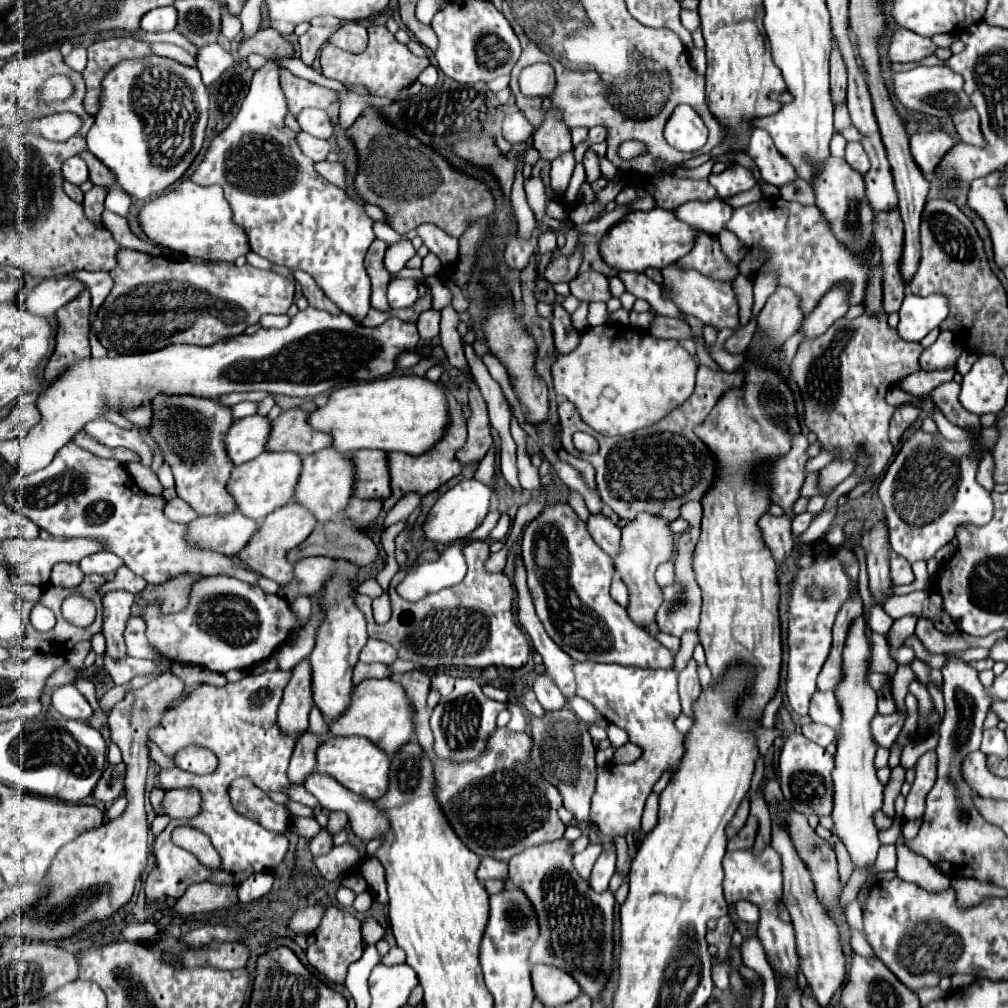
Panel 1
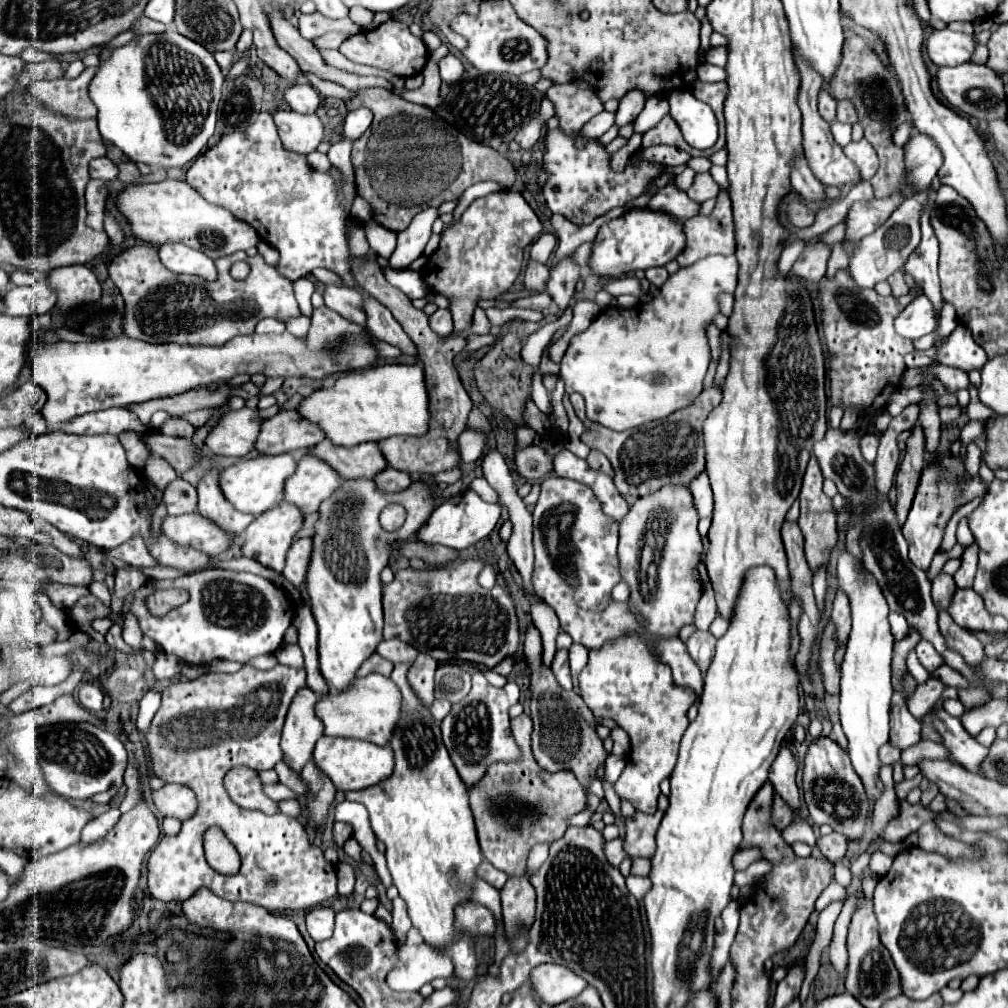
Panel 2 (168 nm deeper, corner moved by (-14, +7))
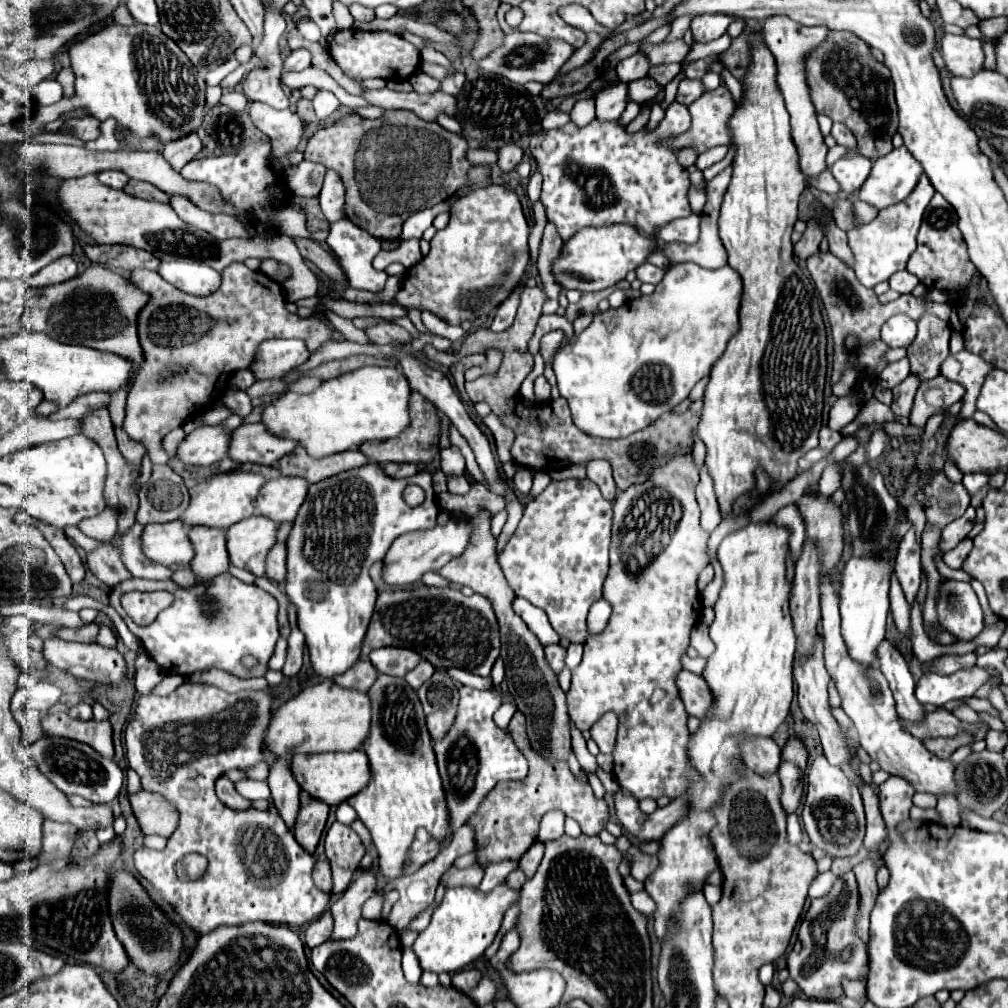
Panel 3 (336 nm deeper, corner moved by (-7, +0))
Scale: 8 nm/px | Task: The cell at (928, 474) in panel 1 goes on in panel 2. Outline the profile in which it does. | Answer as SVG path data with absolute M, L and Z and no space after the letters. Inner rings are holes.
M943 453L941 459L933 465L927 465L921 473L921 481L919 481L919 489L917 489L917 495L913 499L913 507L909 511L909 517L903 525L903 535L909 543L909 559L915 563L915 567L927 571L929 569L929 563L933 559L933 555L937 553L939 545L941 545L941 539L943 539L943 529L947 525L947 519L951 517L953 509L961 503L967 503L971 501L973 497L981 495L985 491L983 483L979 477L971 477L961 459L951 455L951 453ZM965 481L961 485L961 491L959 491L959 483Z

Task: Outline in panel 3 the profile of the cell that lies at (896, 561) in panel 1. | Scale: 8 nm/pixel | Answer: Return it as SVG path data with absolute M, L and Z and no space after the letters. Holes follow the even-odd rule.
M962 540L954 550L948 552L948 566L954 568L954 570L958 570L970 550L972 550L972 540Z

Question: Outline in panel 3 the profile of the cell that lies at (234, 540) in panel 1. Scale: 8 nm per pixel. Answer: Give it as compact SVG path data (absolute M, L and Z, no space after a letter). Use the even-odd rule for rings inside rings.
M182 520L166 524L146 524L142 534L142 550L150 560L164 566L188 564L194 558L188 528Z

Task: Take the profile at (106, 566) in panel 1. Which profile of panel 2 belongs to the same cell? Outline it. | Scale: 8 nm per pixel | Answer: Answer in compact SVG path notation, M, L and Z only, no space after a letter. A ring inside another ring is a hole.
M133 537L131 541L111 549L109 553L127 565L133 565L133 567L155 567L157 565L155 557L151 557L151 553L147 551L147 545L139 537Z

